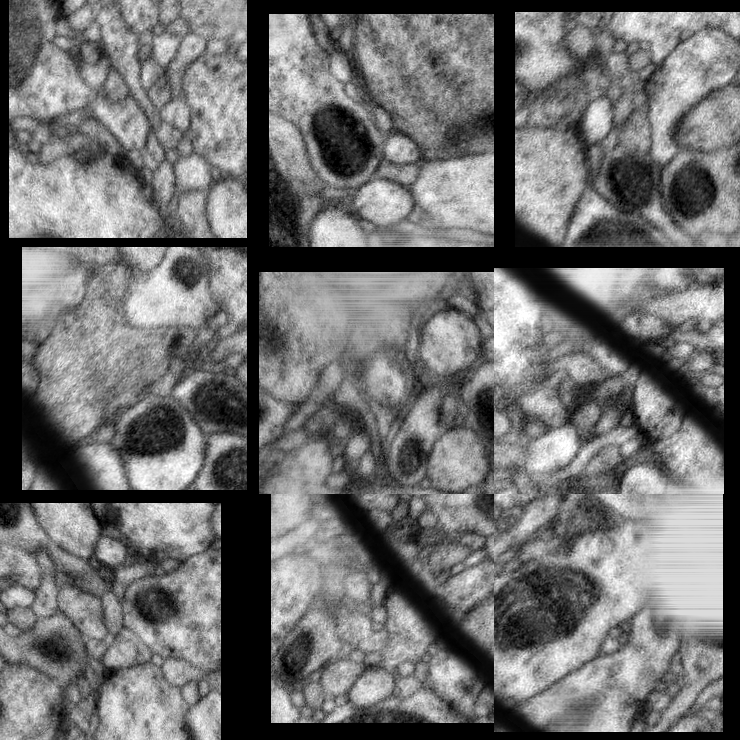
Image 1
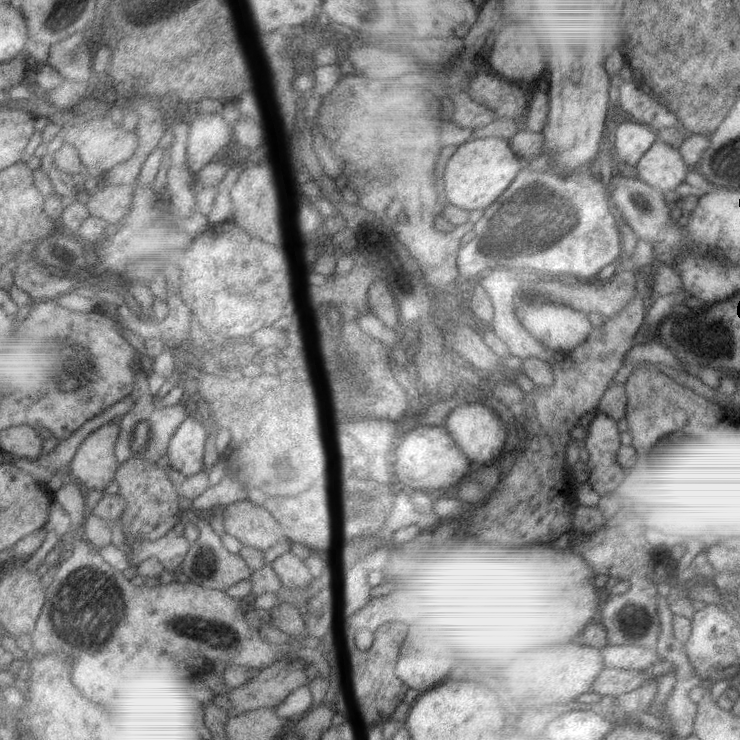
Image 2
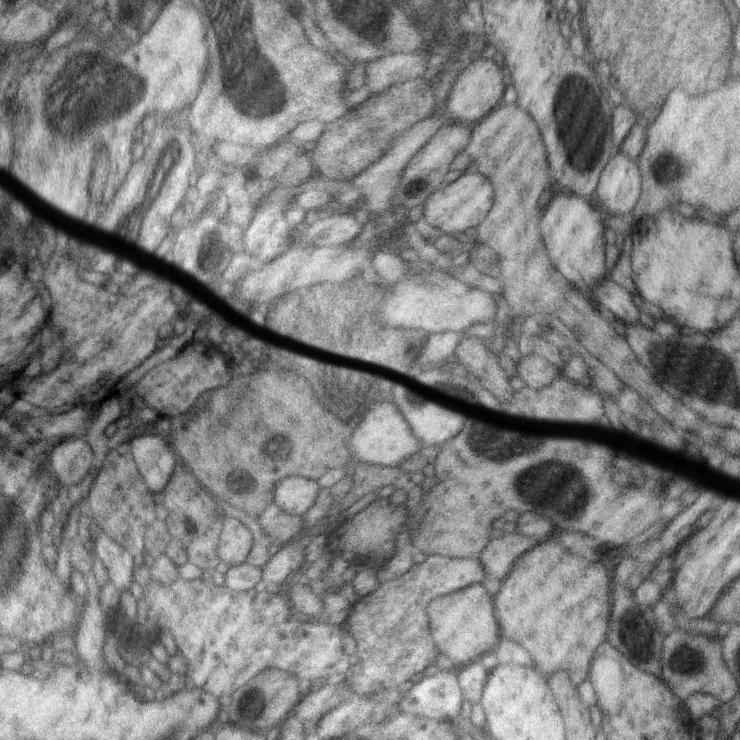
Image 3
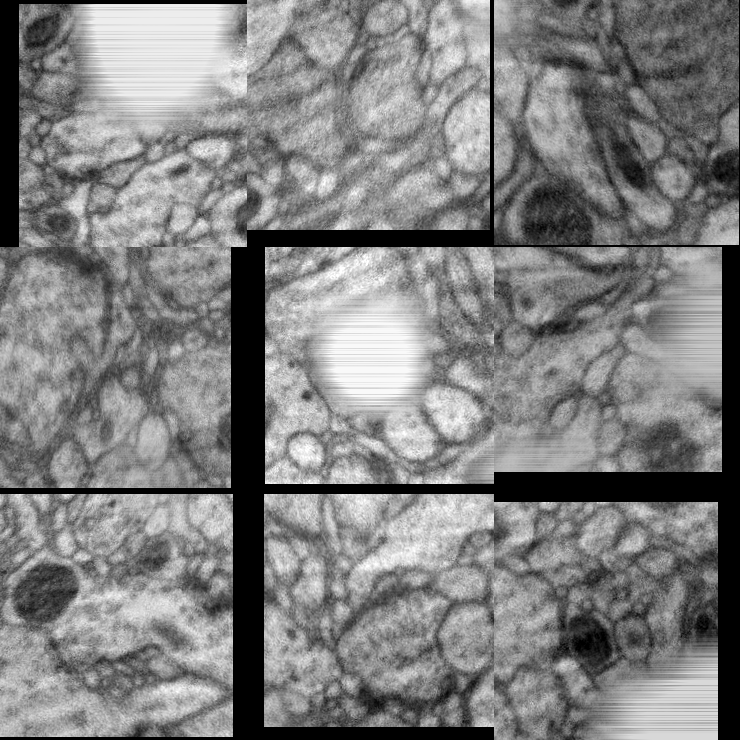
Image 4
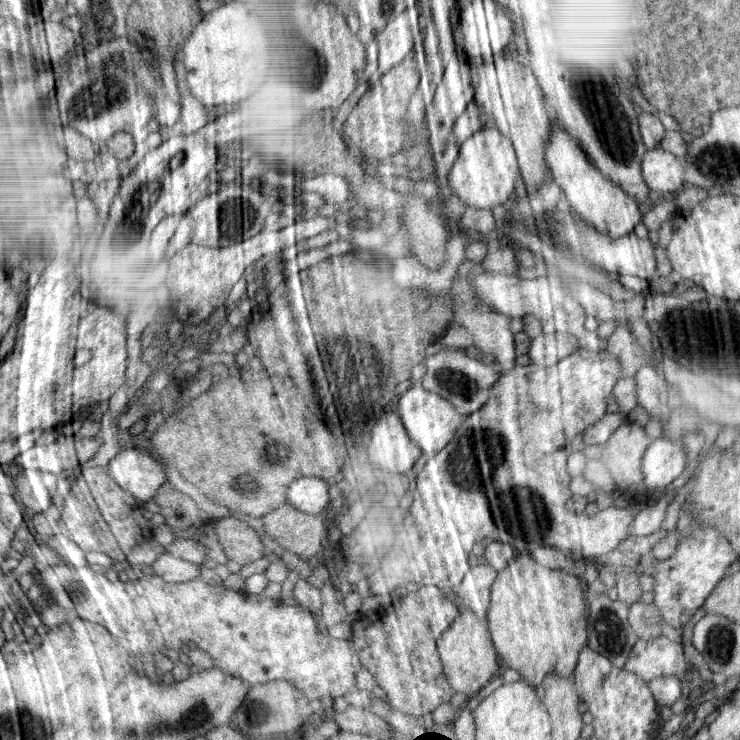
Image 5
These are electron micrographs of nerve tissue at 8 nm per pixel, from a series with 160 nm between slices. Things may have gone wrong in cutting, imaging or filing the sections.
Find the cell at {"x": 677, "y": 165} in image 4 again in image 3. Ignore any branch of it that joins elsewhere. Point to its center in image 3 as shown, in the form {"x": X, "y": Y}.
{"x": 618, "y": 186}

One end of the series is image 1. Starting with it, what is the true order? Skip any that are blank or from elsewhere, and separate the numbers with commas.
1, 3, 5, 4, 2

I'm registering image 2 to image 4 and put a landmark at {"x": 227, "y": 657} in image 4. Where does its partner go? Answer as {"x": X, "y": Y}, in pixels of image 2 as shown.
{"x": 277, "y": 656}

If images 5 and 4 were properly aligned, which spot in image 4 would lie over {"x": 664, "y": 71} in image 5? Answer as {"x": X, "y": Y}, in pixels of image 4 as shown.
{"x": 660, "y": 79}

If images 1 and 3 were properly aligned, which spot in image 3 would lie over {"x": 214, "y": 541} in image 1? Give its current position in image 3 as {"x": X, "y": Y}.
{"x": 729, "y": 300}

